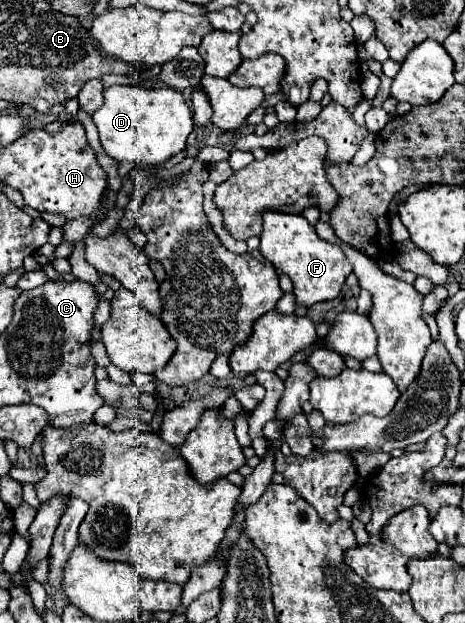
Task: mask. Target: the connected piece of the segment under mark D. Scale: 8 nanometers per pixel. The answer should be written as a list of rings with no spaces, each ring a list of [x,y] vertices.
[[[112,85],[104,89],[104,105],[92,115],[100,145],[108,157],[134,165],[158,165],[186,149],[186,139],[194,129],[192,109],[186,105],[180,91],[146,89],[134,85]]]

